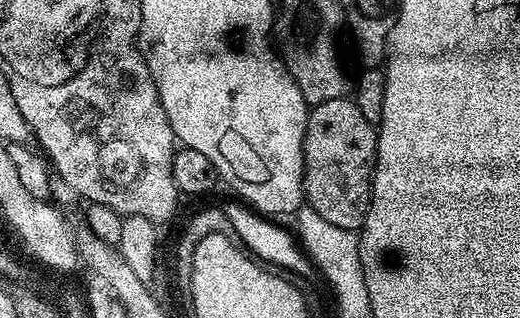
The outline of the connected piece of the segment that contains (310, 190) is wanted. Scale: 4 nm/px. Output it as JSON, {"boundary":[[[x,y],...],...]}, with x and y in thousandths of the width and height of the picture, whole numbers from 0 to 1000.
{"boundary":[[[671,305],[617,321],[588,362],[585,428],[585,541],[581,607],[587,645],[598,648],[623,692],[646,704],[646,717],[694,726],[712,651],[712,579],[719,553],[719,500],[727,494],[727,412],[721,387],[700,377],[692,340]]]}

